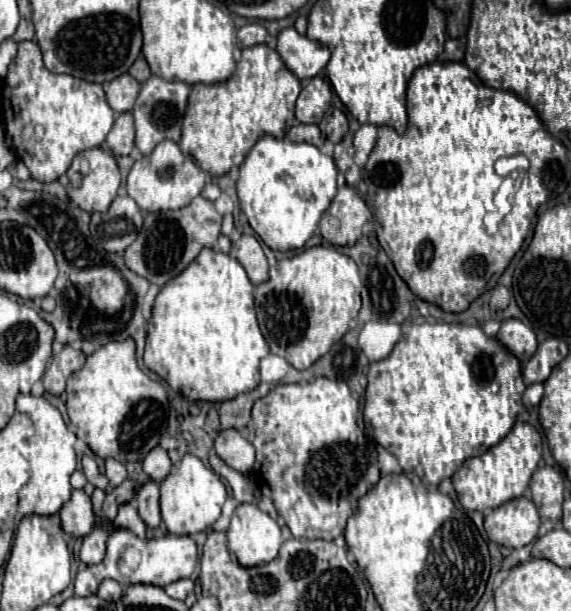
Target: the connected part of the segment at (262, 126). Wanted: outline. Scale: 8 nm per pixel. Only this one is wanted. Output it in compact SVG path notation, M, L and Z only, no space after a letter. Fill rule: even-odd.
M267 44L245 48L237 70L223 84L195 84L189 94L183 118L181 150L191 154L195 162L213 176L227 174L231 166L239 166L251 146L265 134L283 138L295 120L295 100L301 92L297 76L287 70L277 50Z

